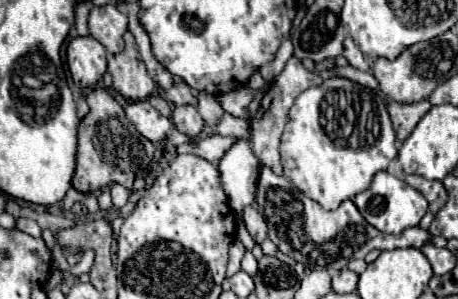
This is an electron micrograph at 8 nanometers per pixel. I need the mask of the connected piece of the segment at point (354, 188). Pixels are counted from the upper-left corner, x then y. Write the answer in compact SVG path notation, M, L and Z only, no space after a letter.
M329 77L317 87L303 91L291 111L281 135L283 175L317 201L323 209L337 209L345 199L371 185L377 171L397 157L395 131L387 113L385 97L345 77Z

